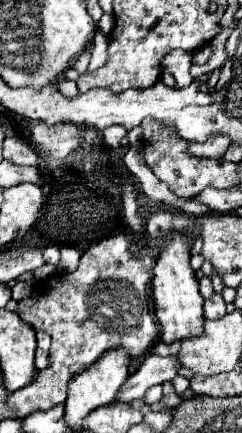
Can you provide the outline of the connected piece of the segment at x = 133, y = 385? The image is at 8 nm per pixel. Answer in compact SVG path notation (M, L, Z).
M153 352L147 354L139 370L123 384L123 390L119 392L119 400L131 402L135 398L143 398L151 386L173 380L177 376L179 366L181 366L179 356L173 354L159 356Z

